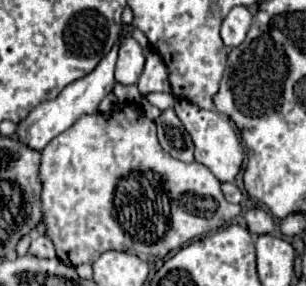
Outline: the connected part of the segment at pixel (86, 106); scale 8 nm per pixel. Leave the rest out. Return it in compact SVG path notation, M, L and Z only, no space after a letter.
M113 46L113 50L103 58L103 62L99 62L99 66L91 74L87 74L87 78L81 78L79 82L73 82L71 86L67 86L55 100L39 104L23 122L17 124L17 136L19 136L19 140L25 146L29 146L31 150L41 152L57 134L61 134L63 130L67 130L69 126L73 126L73 122L81 114L93 114L93 112L97 112L99 102L109 92L113 92L113 86L115 86L115 78L113 78L115 60L117 60L117 46Z

